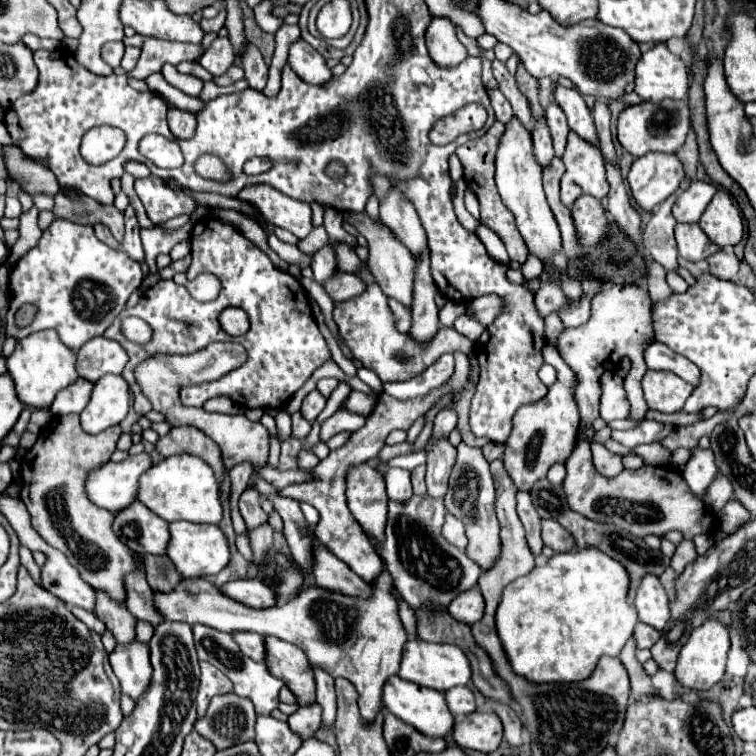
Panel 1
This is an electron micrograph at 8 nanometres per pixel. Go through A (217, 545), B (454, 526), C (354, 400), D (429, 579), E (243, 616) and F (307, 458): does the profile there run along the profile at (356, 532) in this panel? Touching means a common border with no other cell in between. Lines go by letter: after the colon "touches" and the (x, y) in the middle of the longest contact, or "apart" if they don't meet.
A: apart
B: apart
C: touches (374, 407)
D: touches (375, 551)
E: touches (378, 577)
F: touches (315, 465)

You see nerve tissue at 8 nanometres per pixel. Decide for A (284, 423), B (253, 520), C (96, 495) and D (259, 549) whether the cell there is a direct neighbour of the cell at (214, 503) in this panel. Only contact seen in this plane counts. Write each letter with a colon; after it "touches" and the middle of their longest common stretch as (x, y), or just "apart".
A: apart
B: apart
C: touches (138, 481)
D: apart

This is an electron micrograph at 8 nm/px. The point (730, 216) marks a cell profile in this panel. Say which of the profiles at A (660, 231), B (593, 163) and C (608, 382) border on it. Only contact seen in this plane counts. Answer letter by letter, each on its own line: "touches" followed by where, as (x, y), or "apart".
A: apart
B: apart
C: apart

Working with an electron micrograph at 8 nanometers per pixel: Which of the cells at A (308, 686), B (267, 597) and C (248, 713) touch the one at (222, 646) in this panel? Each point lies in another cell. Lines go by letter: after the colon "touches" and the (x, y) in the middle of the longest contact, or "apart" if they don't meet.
A: touches (273, 674)
B: apart
C: touches (247, 699)

